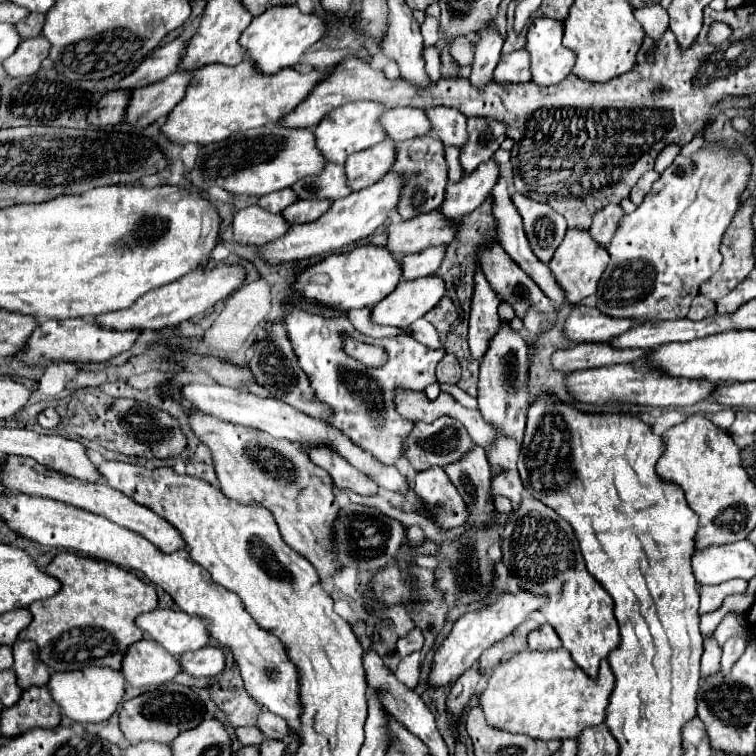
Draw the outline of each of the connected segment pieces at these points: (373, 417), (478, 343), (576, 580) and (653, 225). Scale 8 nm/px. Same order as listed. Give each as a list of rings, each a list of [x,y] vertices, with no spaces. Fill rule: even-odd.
[[[291,301],[283,303],[283,311],[285,311],[283,323],[287,327],[287,335],[301,369],[309,375],[315,395],[333,409],[333,417],[329,419],[329,423],[341,429],[357,445],[363,445],[363,449],[373,453],[373,457],[377,457],[381,463],[395,465],[401,459],[401,441],[405,439],[405,433],[409,433],[409,429],[413,427],[413,421],[403,419],[395,411],[393,387],[423,391],[427,385],[435,383],[437,381],[435,367],[445,355],[445,351],[429,349],[405,333],[385,339],[373,339],[359,333],[351,325],[347,315],[341,317],[311,315],[307,311],[301,311]],[[341,333],[347,333],[363,343],[385,347],[389,353],[389,361],[379,369],[363,367],[359,361],[343,353]]]
[[[481,269],[475,273],[475,293],[471,303],[471,317],[469,317],[469,347],[473,359],[483,359],[483,355],[489,349],[489,343],[493,335],[499,331],[501,321],[497,315],[499,299],[489,289],[489,283],[485,281],[485,275]]]
[[[525,495],[515,517],[507,521],[503,537],[505,567],[519,579],[519,587],[535,593],[547,591],[551,595],[545,609],[541,609],[545,621],[557,631],[575,665],[595,679],[601,659],[619,647],[621,637],[613,615],[613,599],[587,571],[571,525],[535,497]]]
[[[717,141],[703,145],[691,157],[675,157],[665,173],[653,183],[643,203],[621,219],[607,251],[611,261],[599,281],[597,309],[611,317],[631,317],[643,321],[681,319],[687,315],[691,301],[699,293],[699,285],[721,267],[721,239],[731,225],[753,171],[751,159],[741,149],[729,149]]]

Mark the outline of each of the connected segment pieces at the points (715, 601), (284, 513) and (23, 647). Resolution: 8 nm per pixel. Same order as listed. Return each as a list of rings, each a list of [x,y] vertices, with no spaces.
[[[733,579],[733,581],[727,581],[727,583],[721,583],[717,587],[701,587],[701,605],[699,605],[699,613],[701,615],[707,615],[707,613],[713,613],[717,609],[721,609],[723,601],[731,595],[737,595],[737,593],[743,593],[747,589],[747,581],[745,579]]]
[[[163,381],[159,391],[185,407],[191,431],[211,451],[221,491],[229,499],[237,499],[241,503],[257,501],[269,507],[283,541],[301,553],[317,569],[319,577],[333,575],[337,571],[337,561],[333,561],[333,553],[329,551],[329,541],[325,541],[325,537],[329,537],[329,521],[337,515],[339,505],[333,497],[333,481],[329,473],[309,459],[307,449],[291,441],[277,441],[259,429],[205,415],[199,409],[193,409],[193,405],[183,399],[181,387],[175,387],[171,381]]]
[[[15,641],[13,657],[13,671],[17,675],[17,685],[21,685],[21,689],[29,689],[35,683],[45,685],[45,681],[49,679],[49,669],[37,657],[37,645],[33,645],[33,641]]]

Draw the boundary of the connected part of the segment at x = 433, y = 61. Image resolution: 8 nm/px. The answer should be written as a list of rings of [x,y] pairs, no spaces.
[[[435,45],[431,47],[423,47],[423,58],[425,61],[425,70],[431,81],[437,81],[441,77],[441,53]]]

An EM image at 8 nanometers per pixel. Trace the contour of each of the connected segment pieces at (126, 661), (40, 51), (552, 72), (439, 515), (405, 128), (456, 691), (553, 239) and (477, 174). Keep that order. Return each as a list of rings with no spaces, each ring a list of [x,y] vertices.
[[[141,639],[125,649],[121,673],[129,687],[161,687],[175,679],[179,673],[179,661],[165,653],[161,645],[149,639]]]
[[[43,37],[23,39],[17,51],[5,61],[1,61],[1,65],[11,77],[29,77],[39,71],[39,65],[47,57],[47,51],[49,51],[49,43]]]
[[[533,19],[527,33],[525,49],[531,55],[531,73],[537,85],[555,85],[573,71],[577,55],[563,47],[561,39],[561,19]]]
[[[429,467],[415,477],[415,493],[427,503],[433,521],[441,527],[459,527],[469,521],[469,509],[441,467]]]
[[[395,107],[387,109],[381,117],[387,137],[393,141],[405,141],[411,137],[425,137],[431,131],[431,121],[423,109],[415,107]]]
[[[473,665],[453,683],[453,689],[447,697],[447,707],[455,717],[459,717],[463,707],[469,703],[469,699],[473,695],[473,689],[477,687],[481,677],[483,677],[483,671],[479,669],[479,665]]]
[[[521,193],[513,195],[513,203],[519,215],[523,217],[525,235],[533,253],[537,255],[539,261],[547,265],[555,249],[565,237],[565,231],[567,231],[565,219],[557,211],[553,211],[549,205],[537,203]]]
[[[493,159],[483,161],[473,173],[463,175],[459,183],[447,185],[447,195],[441,213],[449,219],[461,219],[477,209],[485,199],[491,197],[491,189],[499,179],[499,163]]]

